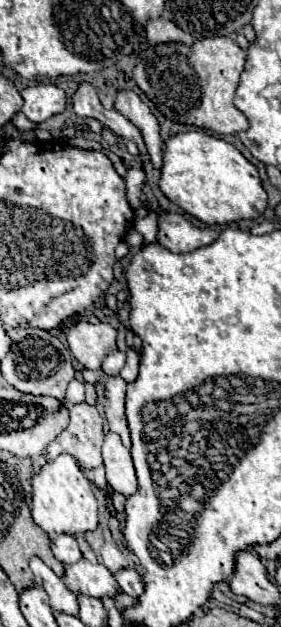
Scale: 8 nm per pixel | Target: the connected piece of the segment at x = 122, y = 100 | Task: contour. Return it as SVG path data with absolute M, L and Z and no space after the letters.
M121 89L121 91L117 91L117 97L115 97L115 111L119 111L123 117L127 117L141 131L147 151L151 155L151 163L155 169L159 169L163 141L159 135L159 121L151 113L151 109L139 99L137 93L133 93L129 89Z

